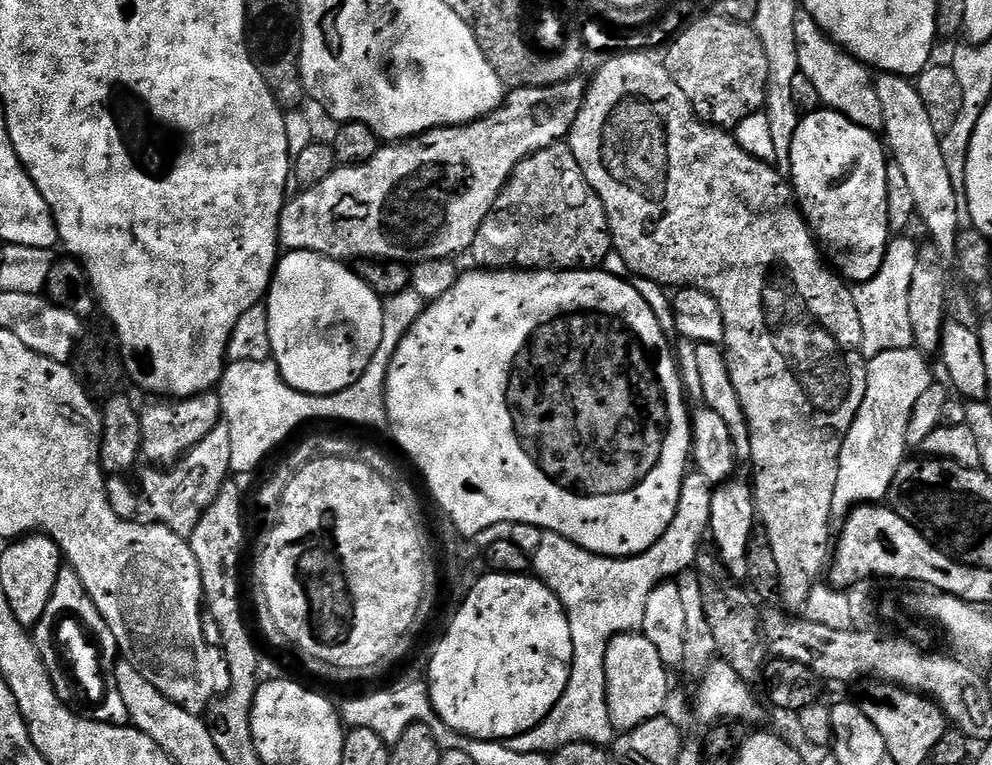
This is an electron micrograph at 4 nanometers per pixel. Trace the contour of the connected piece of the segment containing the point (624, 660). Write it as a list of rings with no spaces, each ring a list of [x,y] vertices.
[[[643,631],[623,632],[614,637],[606,650],[606,694],[608,695],[608,713],[613,729],[617,733],[629,732],[634,726],[642,726],[650,718],[661,715],[668,704],[669,665],[662,662],[654,642],[644,636]]]

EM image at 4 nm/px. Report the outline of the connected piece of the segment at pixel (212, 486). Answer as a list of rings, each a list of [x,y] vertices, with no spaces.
[[[221,422],[195,444],[185,456],[181,456],[167,470],[152,470],[144,476],[144,505],[136,504],[136,488],[123,475],[116,474],[107,481],[108,501],[124,520],[133,518],[151,518],[155,523],[164,524],[170,530],[185,538],[191,537],[198,526],[200,517],[218,498],[218,494],[229,483],[230,466],[230,430]]]

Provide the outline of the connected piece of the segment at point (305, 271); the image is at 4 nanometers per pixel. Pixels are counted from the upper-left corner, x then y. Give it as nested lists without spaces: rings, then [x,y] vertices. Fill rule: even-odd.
[[[285,251],[281,255],[272,284],[268,287],[266,307],[270,318],[270,346],[282,378],[294,390],[311,396],[329,396],[346,390],[370,366],[370,358],[382,342],[383,299],[347,263],[319,256],[316,252]]]

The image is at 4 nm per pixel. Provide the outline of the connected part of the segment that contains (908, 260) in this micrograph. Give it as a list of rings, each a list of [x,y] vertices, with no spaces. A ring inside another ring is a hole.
[[[896,238],[888,245],[882,270],[855,289],[858,318],[862,322],[862,348],[865,357],[871,358],[886,351],[913,347],[910,330],[910,310],[906,310],[906,298],[910,290],[910,277],[914,275],[917,241]]]

